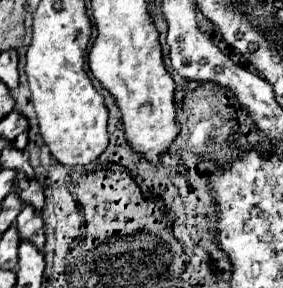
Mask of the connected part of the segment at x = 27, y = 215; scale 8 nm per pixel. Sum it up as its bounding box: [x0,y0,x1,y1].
[17,206,45,248]

